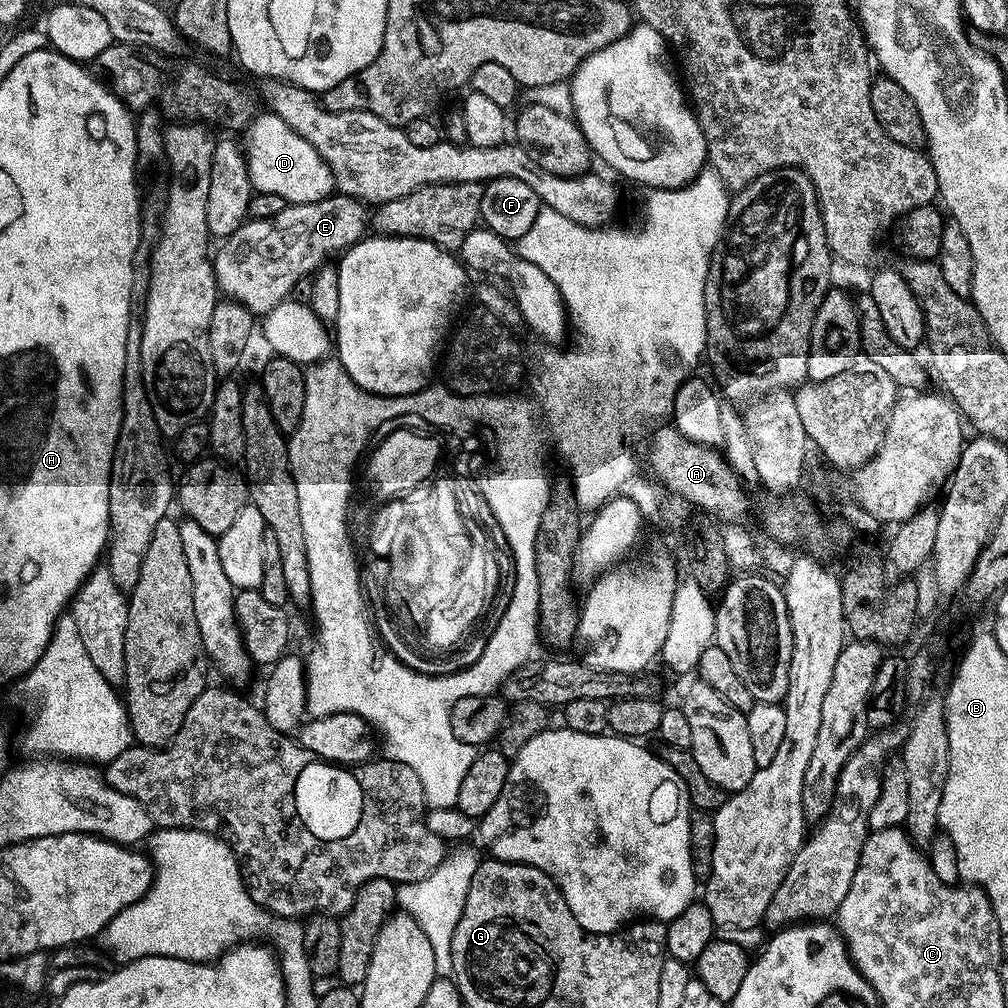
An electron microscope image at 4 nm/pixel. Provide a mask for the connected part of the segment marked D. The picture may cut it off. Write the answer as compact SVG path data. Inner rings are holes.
M272 111L257 115L246 129L248 144L246 155L252 186L256 192L278 194L289 205L309 204L326 200L333 195L336 179L332 177L330 166L320 157L318 150L302 138Z

